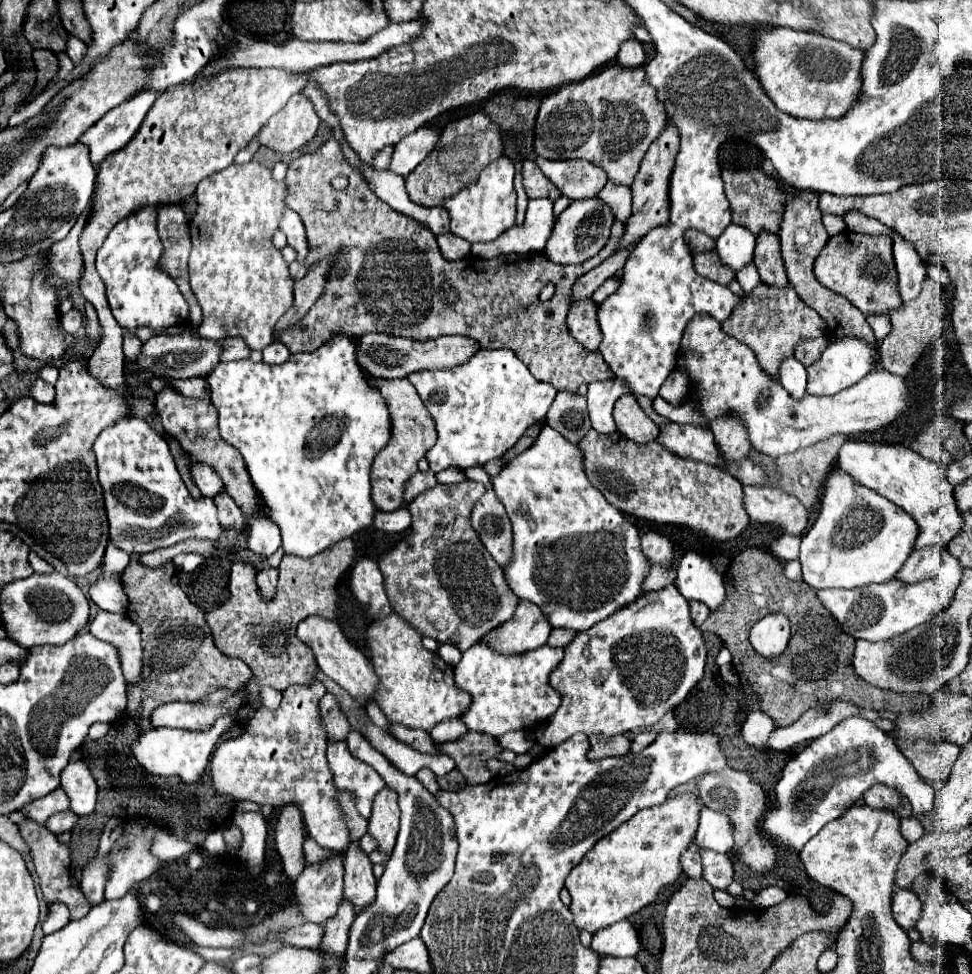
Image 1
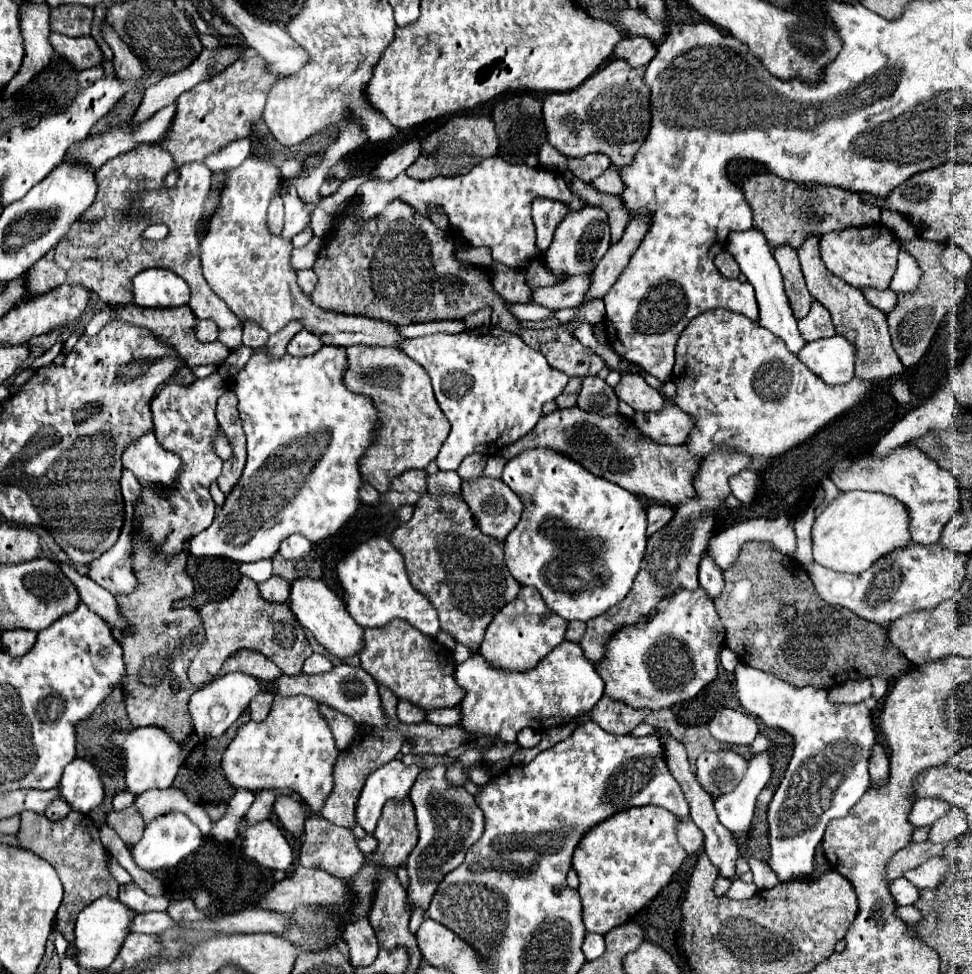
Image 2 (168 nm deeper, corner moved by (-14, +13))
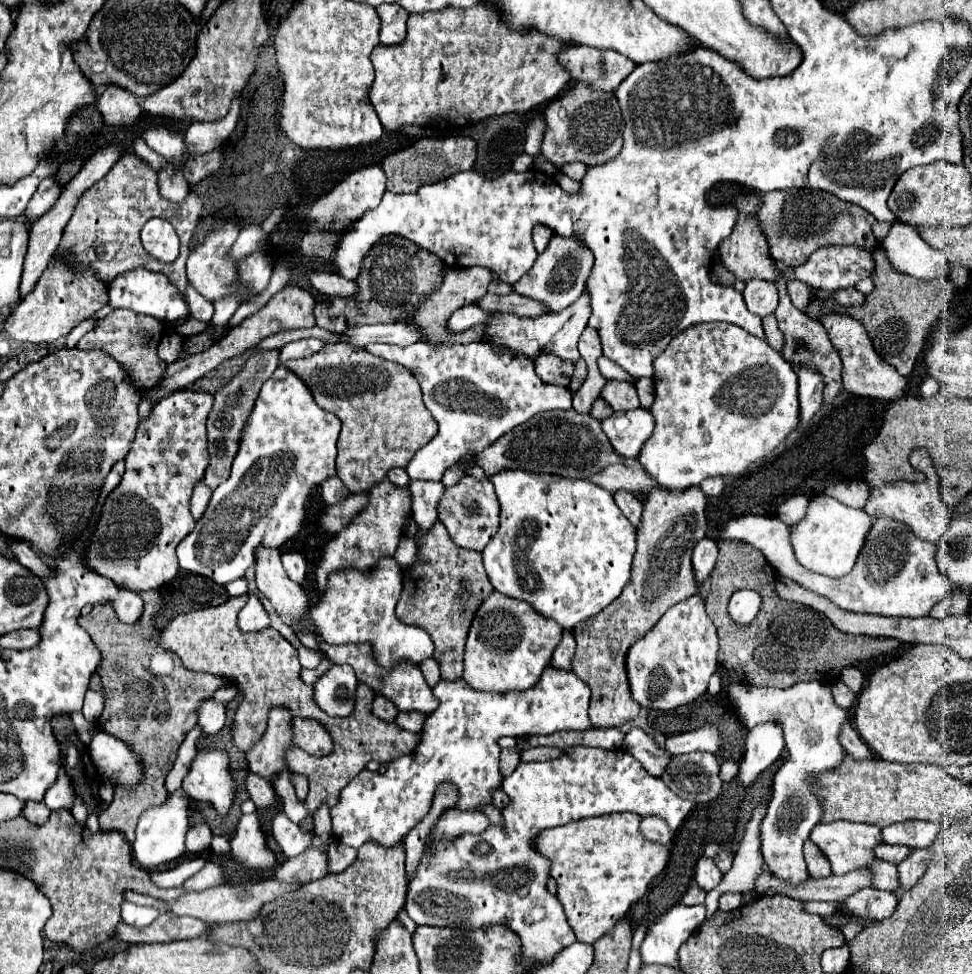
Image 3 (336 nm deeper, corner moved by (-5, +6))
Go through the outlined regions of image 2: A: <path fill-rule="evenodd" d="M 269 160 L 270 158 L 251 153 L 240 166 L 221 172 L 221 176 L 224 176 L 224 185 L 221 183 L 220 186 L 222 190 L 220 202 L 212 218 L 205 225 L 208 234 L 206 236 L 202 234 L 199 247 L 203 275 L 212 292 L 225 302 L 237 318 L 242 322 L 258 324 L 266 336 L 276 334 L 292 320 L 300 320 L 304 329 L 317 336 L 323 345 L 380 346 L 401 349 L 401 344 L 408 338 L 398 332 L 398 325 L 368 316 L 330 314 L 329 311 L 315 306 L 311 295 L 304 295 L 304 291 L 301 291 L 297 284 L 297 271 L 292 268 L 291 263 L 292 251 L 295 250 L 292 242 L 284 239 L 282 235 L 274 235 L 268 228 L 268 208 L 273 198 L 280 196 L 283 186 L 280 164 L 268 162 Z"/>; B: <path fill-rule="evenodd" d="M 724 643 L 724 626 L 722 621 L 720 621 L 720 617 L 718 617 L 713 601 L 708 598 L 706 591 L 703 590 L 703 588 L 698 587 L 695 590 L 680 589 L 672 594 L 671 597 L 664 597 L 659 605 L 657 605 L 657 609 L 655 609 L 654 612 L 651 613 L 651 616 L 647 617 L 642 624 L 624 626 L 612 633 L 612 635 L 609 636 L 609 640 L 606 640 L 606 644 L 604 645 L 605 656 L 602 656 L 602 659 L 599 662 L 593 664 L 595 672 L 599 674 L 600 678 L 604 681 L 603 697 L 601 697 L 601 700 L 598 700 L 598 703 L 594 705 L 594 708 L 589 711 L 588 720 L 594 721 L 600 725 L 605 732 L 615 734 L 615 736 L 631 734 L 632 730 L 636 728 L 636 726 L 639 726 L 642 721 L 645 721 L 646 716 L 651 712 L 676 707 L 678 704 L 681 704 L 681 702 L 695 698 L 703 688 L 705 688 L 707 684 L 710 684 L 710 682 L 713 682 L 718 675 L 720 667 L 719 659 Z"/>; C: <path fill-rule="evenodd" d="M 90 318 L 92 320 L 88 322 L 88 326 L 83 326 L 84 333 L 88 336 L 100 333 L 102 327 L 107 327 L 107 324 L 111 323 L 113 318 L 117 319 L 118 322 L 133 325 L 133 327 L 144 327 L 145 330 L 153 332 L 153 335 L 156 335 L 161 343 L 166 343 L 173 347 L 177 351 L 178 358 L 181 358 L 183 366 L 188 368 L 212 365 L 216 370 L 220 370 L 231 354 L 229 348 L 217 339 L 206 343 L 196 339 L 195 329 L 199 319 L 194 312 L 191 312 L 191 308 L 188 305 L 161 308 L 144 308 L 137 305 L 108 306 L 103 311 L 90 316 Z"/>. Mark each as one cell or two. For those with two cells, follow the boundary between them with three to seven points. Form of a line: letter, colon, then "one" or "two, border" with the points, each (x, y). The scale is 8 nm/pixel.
A: one
B: two, border (603, 697), (606, 696), (636, 709), (648, 708), (651, 711)
C: one

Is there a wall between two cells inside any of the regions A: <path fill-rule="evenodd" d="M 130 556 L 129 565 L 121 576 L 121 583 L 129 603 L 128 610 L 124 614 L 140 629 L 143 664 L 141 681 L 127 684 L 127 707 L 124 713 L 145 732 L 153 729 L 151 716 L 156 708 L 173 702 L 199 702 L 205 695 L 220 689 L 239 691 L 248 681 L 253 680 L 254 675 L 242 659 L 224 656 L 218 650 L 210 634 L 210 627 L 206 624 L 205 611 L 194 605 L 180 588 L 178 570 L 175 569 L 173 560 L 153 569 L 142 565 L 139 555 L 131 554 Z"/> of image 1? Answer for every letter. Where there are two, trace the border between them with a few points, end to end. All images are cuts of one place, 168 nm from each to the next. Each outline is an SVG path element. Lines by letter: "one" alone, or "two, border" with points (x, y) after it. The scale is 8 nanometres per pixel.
A: one

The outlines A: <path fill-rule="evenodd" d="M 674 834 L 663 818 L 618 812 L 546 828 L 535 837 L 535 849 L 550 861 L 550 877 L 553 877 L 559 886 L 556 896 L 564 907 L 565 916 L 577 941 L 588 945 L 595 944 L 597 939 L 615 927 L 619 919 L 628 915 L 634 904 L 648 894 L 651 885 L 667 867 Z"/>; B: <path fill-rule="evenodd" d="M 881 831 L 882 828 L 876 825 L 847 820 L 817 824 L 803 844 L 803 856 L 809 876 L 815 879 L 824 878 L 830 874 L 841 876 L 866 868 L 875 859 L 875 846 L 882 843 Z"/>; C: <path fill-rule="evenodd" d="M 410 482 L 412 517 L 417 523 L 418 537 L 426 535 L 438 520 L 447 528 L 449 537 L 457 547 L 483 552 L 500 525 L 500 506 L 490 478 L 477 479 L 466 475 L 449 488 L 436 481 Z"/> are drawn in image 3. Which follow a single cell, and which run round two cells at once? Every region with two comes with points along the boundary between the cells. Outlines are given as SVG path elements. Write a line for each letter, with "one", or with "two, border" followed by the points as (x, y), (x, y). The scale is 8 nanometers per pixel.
A: two, border (642, 816), (638, 825), (639, 831), (646, 838), (670, 847)
B: two, border (809, 836), (810, 840), (825, 856), (832, 873)
C: two, border (445, 487), (436, 507), (438, 519)

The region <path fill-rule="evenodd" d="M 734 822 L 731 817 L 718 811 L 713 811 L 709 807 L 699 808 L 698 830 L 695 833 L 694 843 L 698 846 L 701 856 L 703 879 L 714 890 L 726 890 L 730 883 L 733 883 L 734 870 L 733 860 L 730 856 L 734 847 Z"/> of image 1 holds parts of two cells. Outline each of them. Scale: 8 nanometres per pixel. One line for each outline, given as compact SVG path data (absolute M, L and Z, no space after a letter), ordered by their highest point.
M706 806L699 808L698 830L694 840L698 848L730 855L734 847L733 833L731 817Z
M704 848L698 850L701 856L703 879L706 879L714 890L726 890L734 879L732 856Z

